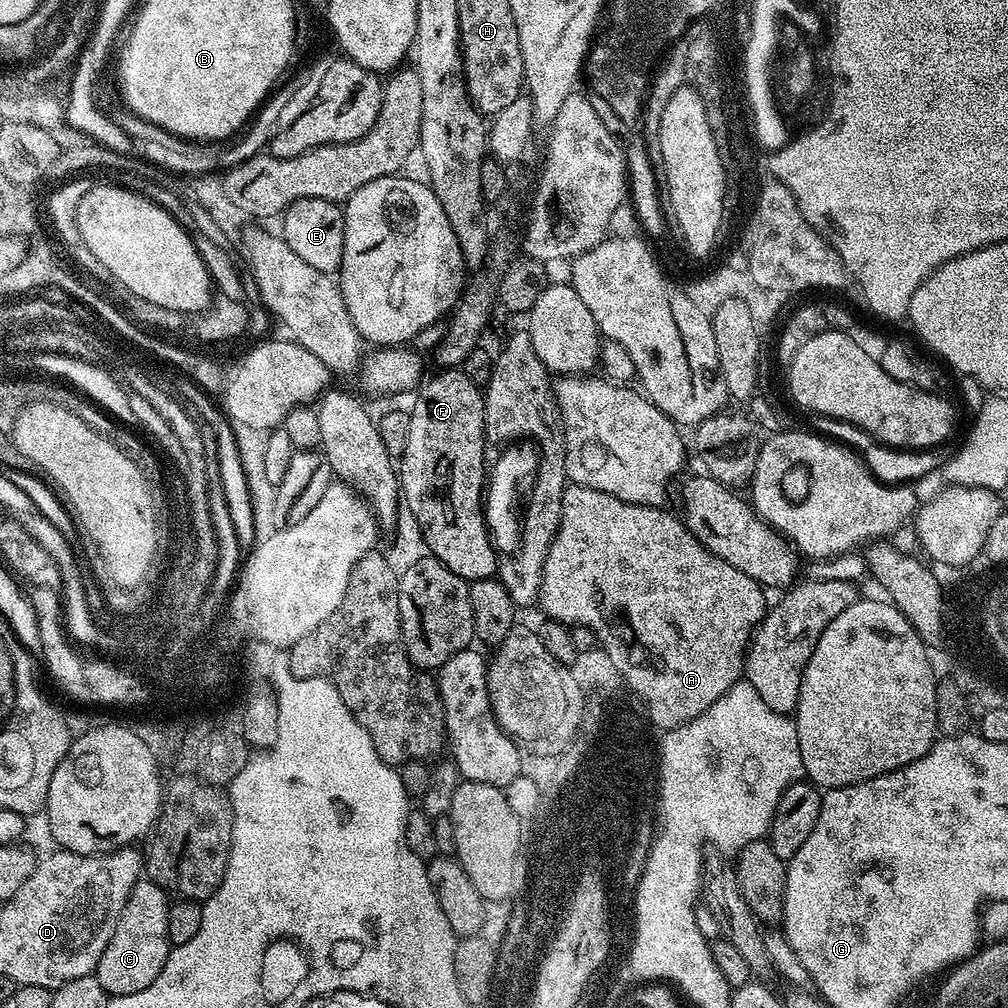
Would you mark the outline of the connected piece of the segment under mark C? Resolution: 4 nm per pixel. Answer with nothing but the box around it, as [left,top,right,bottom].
[94,878,170,997]

